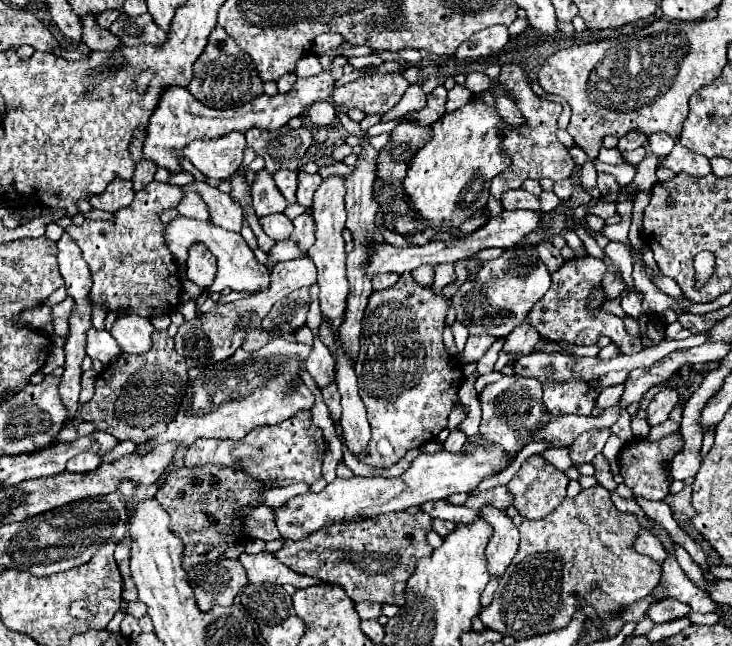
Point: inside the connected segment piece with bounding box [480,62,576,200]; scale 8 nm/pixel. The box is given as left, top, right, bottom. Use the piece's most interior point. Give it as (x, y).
(535, 152)

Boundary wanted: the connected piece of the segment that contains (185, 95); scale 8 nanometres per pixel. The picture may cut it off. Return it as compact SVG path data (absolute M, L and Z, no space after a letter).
M322 72L318 76L306 78L306 80L296 80L294 86L290 88L290 92L286 94L276 94L276 96L256 96L250 102L246 102L244 106L238 108L230 108L230 110L216 110L216 108L208 108L202 102L198 102L196 98L192 98L192 94L182 88L182 86L168 86L164 88L164 92L160 94L160 100L150 116L148 122L148 136L144 142L144 158L156 162L158 166L168 168L170 172L180 172L180 164L174 158L172 150L182 152L182 148L196 140L212 140L212 138L220 138L232 130L238 132L246 132L250 128L264 128L264 130L278 130L280 126L288 124L290 118L300 116L306 106L318 102L318 100L328 100L330 94L334 90L334 78L330 76L330 72Z

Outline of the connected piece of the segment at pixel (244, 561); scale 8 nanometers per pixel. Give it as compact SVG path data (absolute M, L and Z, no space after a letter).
M260 552L260 554L240 554L238 556L238 562L244 566L246 570L246 576L248 576L248 582L252 584L264 584L264 582L270 582L270 584L292 584L294 588L308 588L312 584L320 584L316 582L316 578L308 578L308 576L300 576L296 574L294 570L288 570L274 554L270 552Z

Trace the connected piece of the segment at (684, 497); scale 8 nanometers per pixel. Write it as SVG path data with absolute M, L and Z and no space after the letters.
M684 486L678 494L668 494L664 500L666 504L672 508L674 512L674 518L678 520L678 524L682 526L684 522L690 522L692 514L696 514L692 510L692 504L690 504L690 494L692 494L692 488L690 486Z

